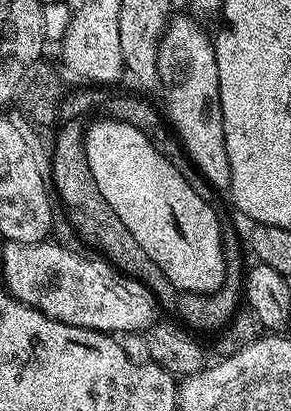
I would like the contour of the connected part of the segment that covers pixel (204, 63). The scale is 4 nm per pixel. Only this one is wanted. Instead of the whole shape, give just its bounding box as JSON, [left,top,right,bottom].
[157,16,232,191]

